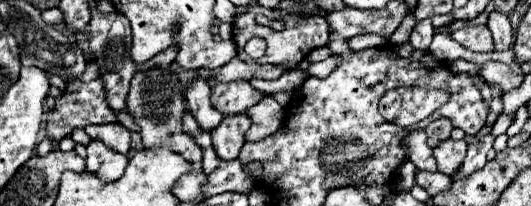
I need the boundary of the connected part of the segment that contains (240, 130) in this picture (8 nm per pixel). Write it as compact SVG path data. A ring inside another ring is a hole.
M247 114L227 116L213 132L213 148L219 158L233 160L239 156L239 150L245 144L245 132L251 126L251 118Z

